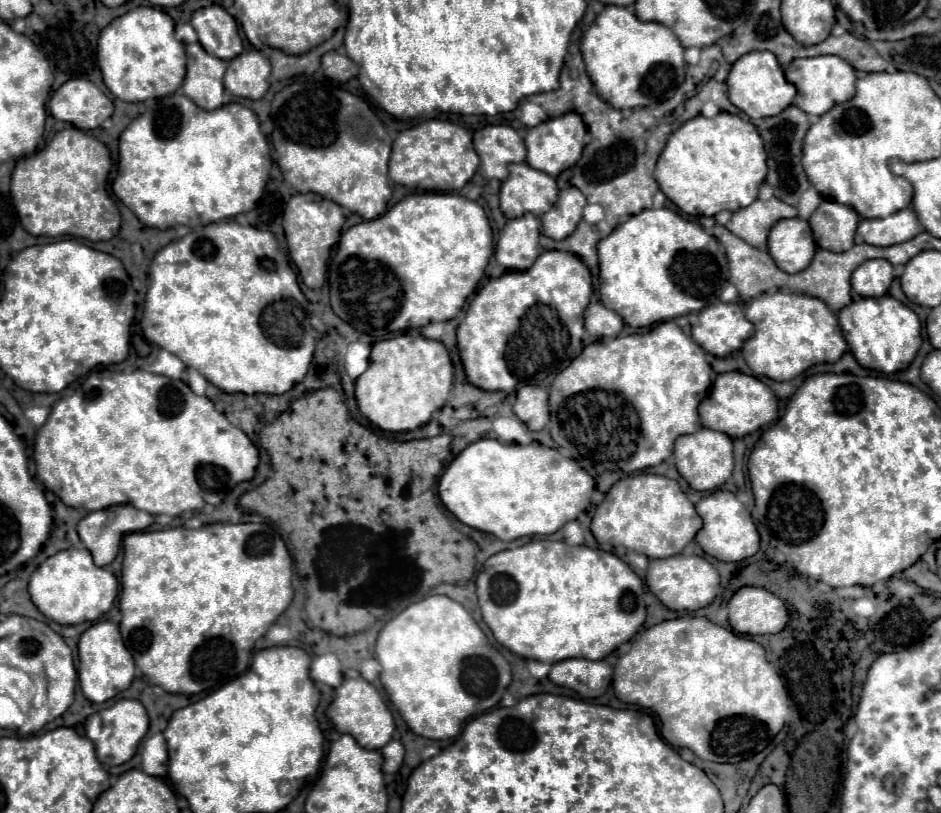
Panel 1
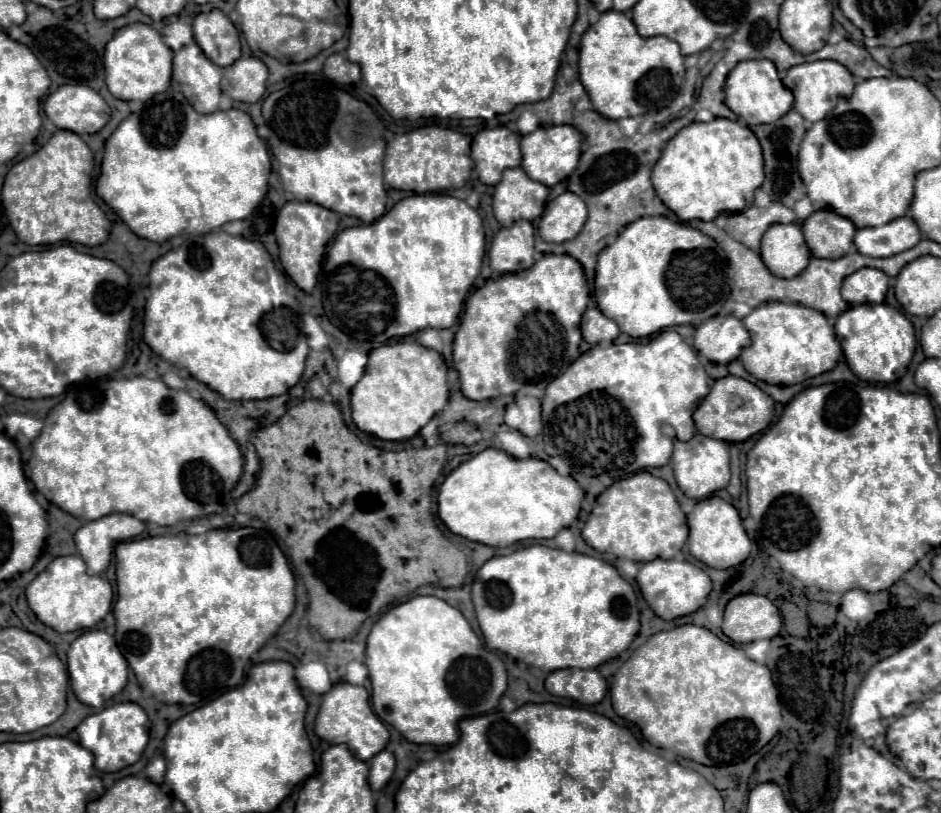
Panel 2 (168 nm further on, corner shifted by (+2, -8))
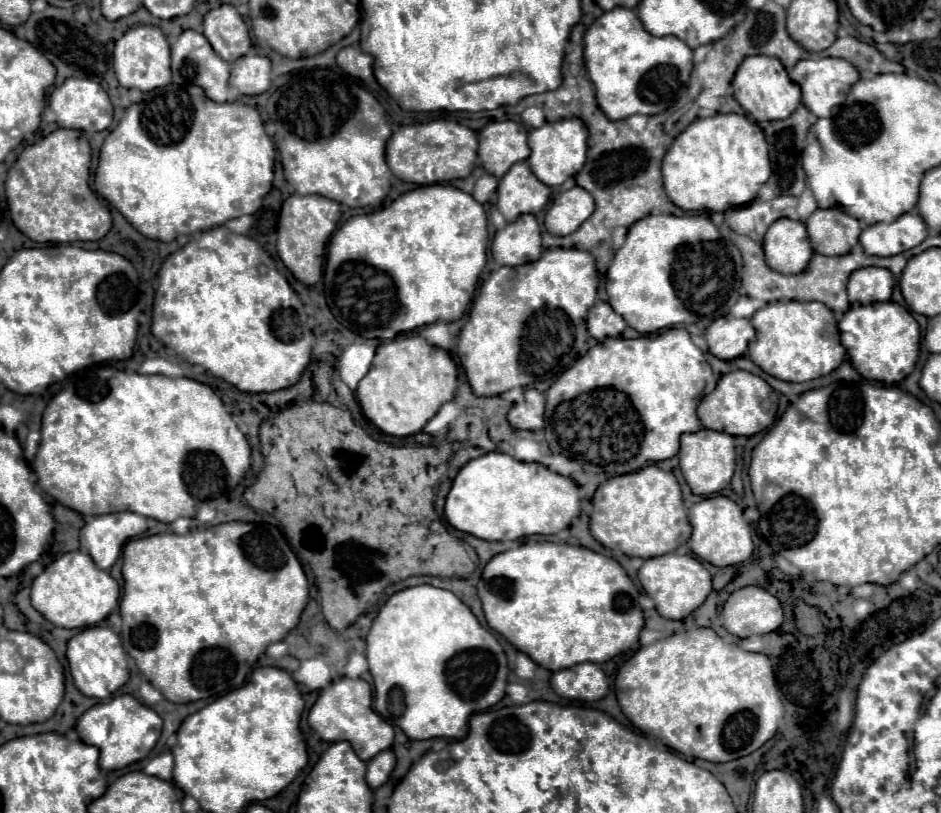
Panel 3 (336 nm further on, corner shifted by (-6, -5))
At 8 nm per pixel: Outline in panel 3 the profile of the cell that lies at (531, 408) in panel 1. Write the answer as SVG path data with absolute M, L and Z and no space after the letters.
M528 388L524 394L524 402L514 404L508 412L508 422L520 430L542 430L544 428L544 392Z

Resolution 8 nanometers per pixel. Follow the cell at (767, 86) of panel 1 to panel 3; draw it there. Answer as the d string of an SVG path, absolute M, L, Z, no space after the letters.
M748 56L736 70L732 88L734 88L734 98L738 100L738 104L744 108L746 114L754 116L752 120L756 120L756 122L782 120L800 106L798 84L794 84L788 78L782 62L772 56Z

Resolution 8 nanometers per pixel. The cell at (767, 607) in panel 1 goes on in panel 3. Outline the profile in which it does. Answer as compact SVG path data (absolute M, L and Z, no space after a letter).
M746 586L732 592L724 604L722 616L724 628L738 638L770 634L784 622L784 612L778 598L756 586Z

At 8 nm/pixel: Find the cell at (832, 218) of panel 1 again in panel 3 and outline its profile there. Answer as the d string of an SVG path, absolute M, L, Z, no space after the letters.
M818 208L806 220L806 228L814 252L824 256L842 256L850 252L852 246L858 244L858 236L862 232L860 222L840 208Z

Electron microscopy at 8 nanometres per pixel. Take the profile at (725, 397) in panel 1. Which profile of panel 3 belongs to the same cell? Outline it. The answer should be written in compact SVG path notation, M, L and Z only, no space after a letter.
M744 370L724 374L714 392L702 398L698 406L698 418L704 428L726 432L730 436L754 436L774 424L778 412L778 392L772 390L760 376Z

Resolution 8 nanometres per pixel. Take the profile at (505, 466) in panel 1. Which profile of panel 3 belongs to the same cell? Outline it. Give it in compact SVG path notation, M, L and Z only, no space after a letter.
M502 452L470 460L446 496L446 520L482 540L518 540L530 534L556 534L580 514L578 484L536 462L520 462Z

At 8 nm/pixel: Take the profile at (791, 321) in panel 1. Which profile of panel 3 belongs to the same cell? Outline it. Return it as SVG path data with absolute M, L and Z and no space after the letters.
M770 302L752 318L756 340L750 342L750 358L766 374L786 382L806 382L836 370L846 356L832 310L822 302Z

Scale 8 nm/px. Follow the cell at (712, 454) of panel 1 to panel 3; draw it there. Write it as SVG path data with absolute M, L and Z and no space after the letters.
M702 428L694 434L684 434L680 438L682 446L678 452L680 458L680 470L684 474L684 480L688 482L690 490L698 496L708 496L724 490L730 484L730 478L734 474L734 436L724 432L714 432L708 428Z

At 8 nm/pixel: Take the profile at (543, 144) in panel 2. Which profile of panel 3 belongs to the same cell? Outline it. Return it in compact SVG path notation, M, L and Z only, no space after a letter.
M578 118L546 122L544 126L528 134L528 146L532 150L528 164L532 172L538 176L538 180L542 180L546 186L560 186L566 178L582 170L582 164L586 162L586 150L588 150L586 140L588 140L588 128Z

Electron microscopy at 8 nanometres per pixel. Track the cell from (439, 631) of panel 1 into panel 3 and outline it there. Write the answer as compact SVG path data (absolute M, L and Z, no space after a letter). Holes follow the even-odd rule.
M428 584L400 590L388 598L366 636L366 658L370 664L370 674L374 676L376 712L384 720L400 726L412 740L460 740L466 736L468 718L474 712L484 712L498 704L504 698L508 686L508 660L494 634L482 628L470 608L464 606L450 590L434 588ZM396 692L402 694L404 702L392 698Z

